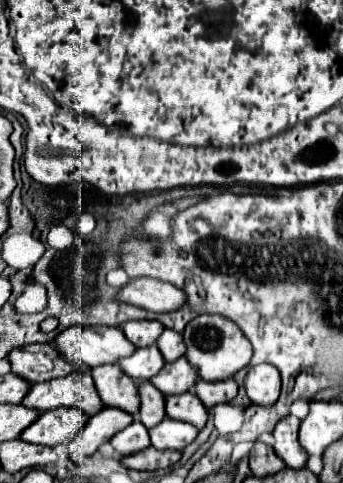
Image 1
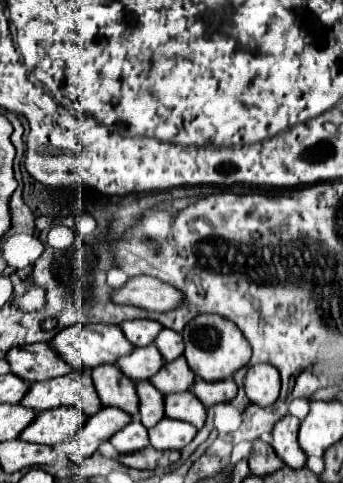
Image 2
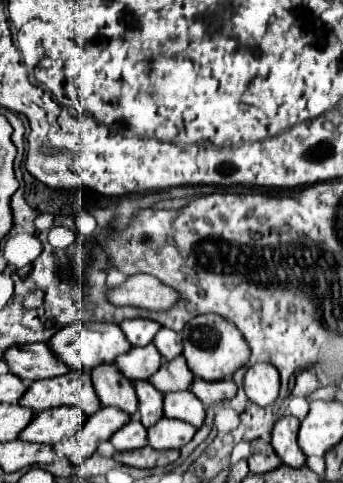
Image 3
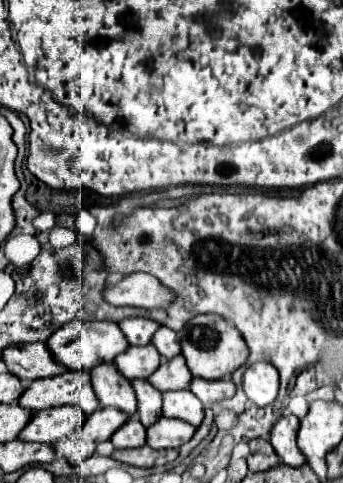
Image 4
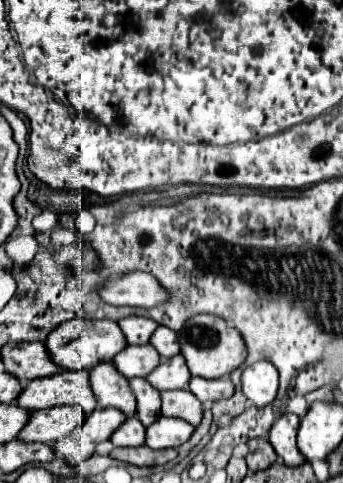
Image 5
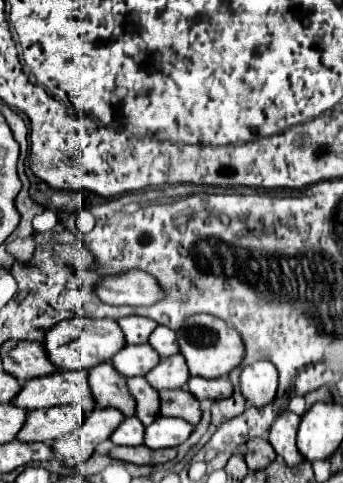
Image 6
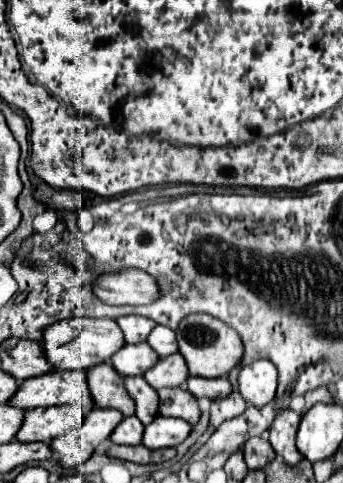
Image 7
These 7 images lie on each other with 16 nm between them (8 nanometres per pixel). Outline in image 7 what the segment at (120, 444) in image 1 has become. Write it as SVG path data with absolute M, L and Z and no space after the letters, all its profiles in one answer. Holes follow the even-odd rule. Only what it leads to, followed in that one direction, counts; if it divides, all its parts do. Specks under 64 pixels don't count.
M128 416L124 418L118 428L112 432L110 440L114 444L126 444L126 446L136 446L142 444L142 434L144 434L144 426L136 416Z

